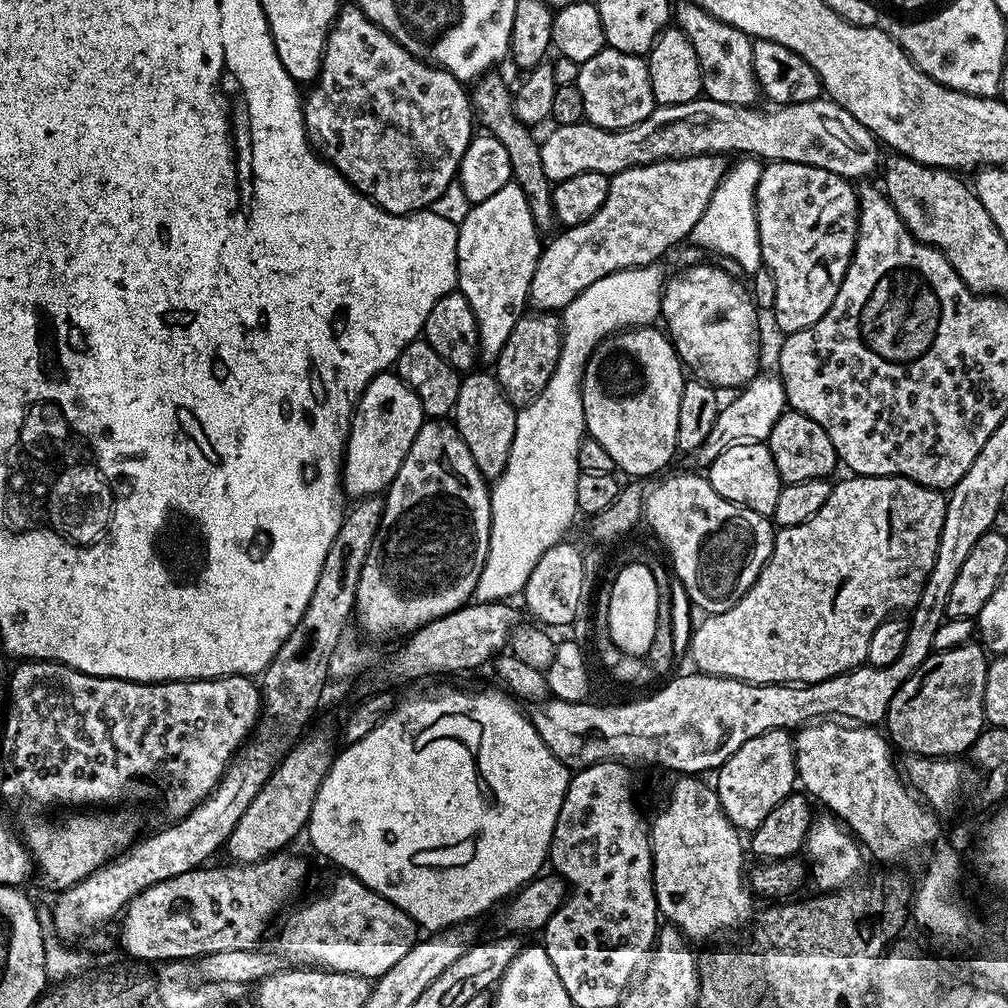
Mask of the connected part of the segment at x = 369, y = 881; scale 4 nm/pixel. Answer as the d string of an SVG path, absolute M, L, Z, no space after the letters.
M444 692L429 700L397 703L376 728L366 734L366 738L348 744L345 752L333 759L332 768L326 774L312 807L306 829L309 842L326 859L333 860L340 870L349 876L355 876L366 887L373 888L379 896L386 897L394 906L402 909L421 929L443 930L471 921L471 916L486 911L491 904L499 905L505 898L519 892L528 881L536 879L543 869L540 867L543 864L545 867L548 860L548 847L552 841L556 819L562 810L570 772L562 762L558 762L558 758L554 758L546 742L542 742L531 719L525 713L523 716L512 705L513 697L500 692Z

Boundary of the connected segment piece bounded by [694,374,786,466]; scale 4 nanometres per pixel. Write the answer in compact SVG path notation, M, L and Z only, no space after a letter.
M759 375L755 380L745 384L733 396L736 397L729 404L727 401L721 407L718 418L710 429L710 438L706 438L703 446L696 449L694 453L694 459L701 466L712 464L714 458L718 458L718 454L722 454L722 450L726 450L732 444L767 441L774 422L778 422L778 418L786 410L784 384L775 375Z

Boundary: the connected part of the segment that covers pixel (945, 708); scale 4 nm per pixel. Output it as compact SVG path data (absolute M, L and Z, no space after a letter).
M976 642L959 644L941 652L933 651L932 655L926 658L926 662L922 662L922 666L918 666L918 670L914 670L914 674L910 674L906 682L902 682L898 694L894 694L890 702L886 717L886 725L888 724L886 732L891 743L897 749L905 748L905 753L913 756L956 758L959 757L959 752L967 753L986 727L984 695L989 663L989 653Z

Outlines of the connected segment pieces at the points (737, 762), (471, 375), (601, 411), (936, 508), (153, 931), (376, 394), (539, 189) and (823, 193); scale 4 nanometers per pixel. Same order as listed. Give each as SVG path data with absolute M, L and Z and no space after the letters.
M775 728L764 732L761 736L750 738L721 768L715 773L716 797L726 814L726 818L737 830L756 829L797 787L796 757L794 740L783 728Z
M469 371L461 379L458 402L454 409L454 423L458 434L462 434L470 450L470 458L474 458L485 481L495 482L502 474L502 470L506 470L506 462L510 458L517 409L500 389L500 383L497 382L495 375L491 371L480 371Z
M656 326L617 332L600 341L588 357L584 381L580 383L584 427L587 435L602 442L621 473L663 473L672 455L677 455L678 402L682 402L685 379L685 369L672 341Z
M858 476L847 477L841 484L832 484L826 502L809 520L798 526L780 528L772 542L772 553L762 566L754 586L746 590L746 594L737 604L730 606L725 612L714 612L703 617L704 621L692 632L692 660L695 671L704 672L707 676L725 676L735 680L745 680L747 684L817 684L826 678L834 678L843 672L861 667L867 661L870 650L870 638L874 630L883 620L889 619L899 608L910 610L918 602L922 594L922 586L934 566L934 558L938 554L938 538L942 534L944 521L945 497L937 489L928 488L925 484L917 484L904 476Z
M285 850L274 852L253 864L228 862L225 865L225 868L201 866L142 890L122 913L124 921L120 924L121 946L136 960L156 960L155 962L183 961L188 956L203 958L222 950L256 948L268 923L289 907L288 899L303 886L304 879L308 876L308 864L302 857L295 856L292 850Z
M391 371L380 372L372 379L372 381L365 386L364 393L360 396L360 401L354 406L352 414L352 428L348 432L348 447L344 450L344 467L342 469L342 487L349 497L363 498L365 496L374 496L383 493L391 484L392 480L398 474L398 470L402 466L402 462L406 458L406 454L410 454L410 446L414 446L414 438L418 438L418 430L423 426L426 417L422 406L418 402L418 398L414 394L414 390L410 390L408 385L400 379L399 376L393 374Z
M485 74L471 85L472 111L475 119L479 123L480 120L484 123L483 131L487 135L498 138L498 142L502 142L502 146L506 146L506 154L510 154L512 179L522 190L522 194L526 194L526 206L530 206L530 214L534 218L537 229L544 234L551 233L553 231L552 224L557 223L556 212L552 208L554 184L542 170L542 154L537 137L532 137L533 133L530 128L515 116L513 89L508 89L508 84L502 77L492 75L496 74Z
M773 160L765 163L760 169L760 177L758 178L758 186L756 187L758 242L760 243L762 258L764 259L763 267L767 268L768 273L774 278L774 290L776 291L774 315L776 315L777 326L782 330L781 333L797 332L803 328L814 326L814 322L818 322L818 318L822 318L822 314L826 314L826 310L830 310L830 306L842 286L842 278L846 274L848 263L852 260L852 251L856 245L856 219L860 216L860 201L857 189L855 187L852 189L848 184L851 183L845 177L838 174L830 174L830 170L822 170L818 166L806 166L802 162Z

